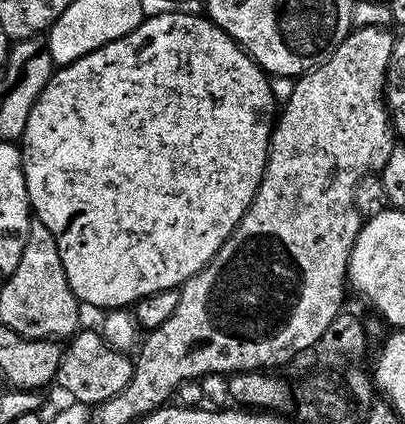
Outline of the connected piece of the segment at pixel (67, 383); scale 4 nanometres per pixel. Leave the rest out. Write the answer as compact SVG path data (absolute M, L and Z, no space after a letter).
M81 329L64 344L55 383L67 389L75 403L96 405L115 397L129 384L133 365L134 360L126 352L113 348L100 330Z

